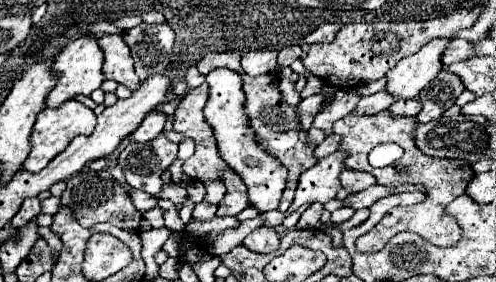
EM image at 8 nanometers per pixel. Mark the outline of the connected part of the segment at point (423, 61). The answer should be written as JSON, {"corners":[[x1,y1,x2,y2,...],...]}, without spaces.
{"corners":[[436,39,428,43,418,53,400,59,388,73,386,73,386,91,394,95,396,99,414,99,418,93,432,81,432,77,438,75,442,69,440,55,450,43,450,39]]}

